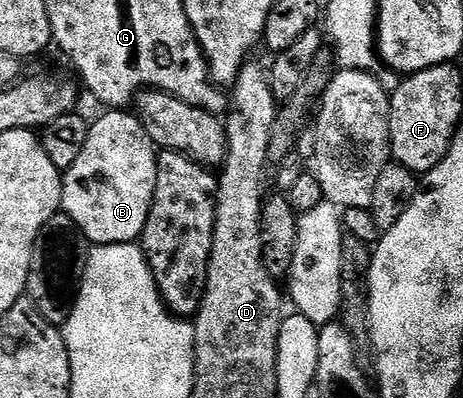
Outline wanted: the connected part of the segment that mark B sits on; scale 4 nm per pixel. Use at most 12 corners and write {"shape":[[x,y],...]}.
{"shape":[[111,109],[63,175],[62,210],[88,244],[142,236],[157,148]]}

